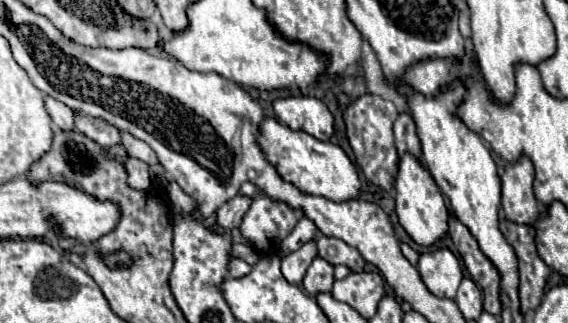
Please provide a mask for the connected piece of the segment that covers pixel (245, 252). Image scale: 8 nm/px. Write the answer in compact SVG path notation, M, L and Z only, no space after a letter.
M233 244L231 247L231 255L243 259L250 265L255 264L259 259L252 246L245 244Z

